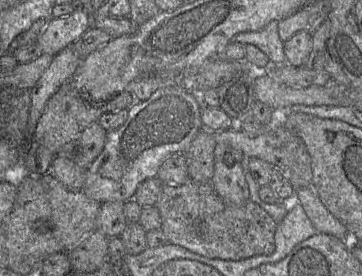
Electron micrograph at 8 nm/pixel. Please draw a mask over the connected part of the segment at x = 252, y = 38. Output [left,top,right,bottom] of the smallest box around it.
[232,21,286,66]

